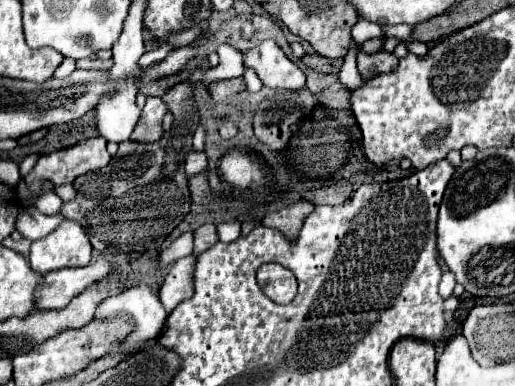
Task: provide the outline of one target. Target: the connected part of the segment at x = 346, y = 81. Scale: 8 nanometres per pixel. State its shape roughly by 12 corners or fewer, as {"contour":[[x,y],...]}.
{"contour":[[351,40],[351,50],[339,72],[341,84],[355,90],[363,84],[357,72],[357,42]]}

